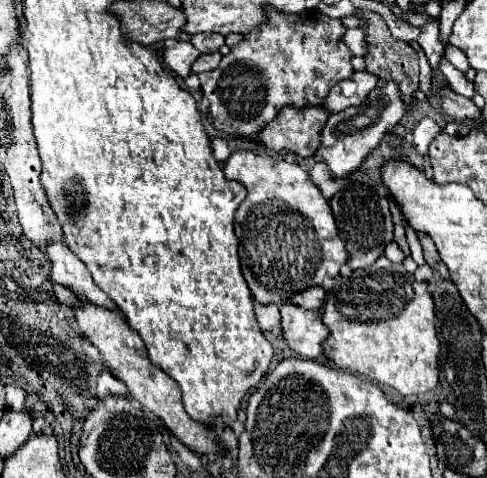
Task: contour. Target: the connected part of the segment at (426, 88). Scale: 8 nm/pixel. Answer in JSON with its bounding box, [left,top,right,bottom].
[409,41,432,97]

